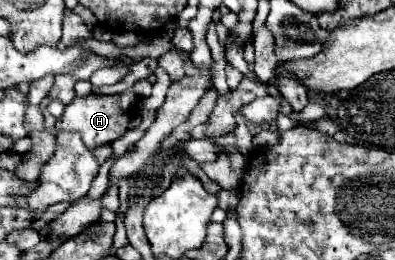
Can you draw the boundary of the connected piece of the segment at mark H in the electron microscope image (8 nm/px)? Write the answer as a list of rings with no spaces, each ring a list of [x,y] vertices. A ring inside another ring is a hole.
[[[134,90],[122,92],[122,94],[112,94],[112,96],[100,96],[100,94],[90,94],[90,96],[76,96],[64,110],[64,114],[58,118],[56,128],[60,130],[78,130],[86,142],[86,146],[90,150],[94,150],[96,146],[102,146],[106,142],[114,142],[116,138],[120,138],[126,130],[128,124],[134,116],[136,110],[136,100],[138,96],[134,94]]]

